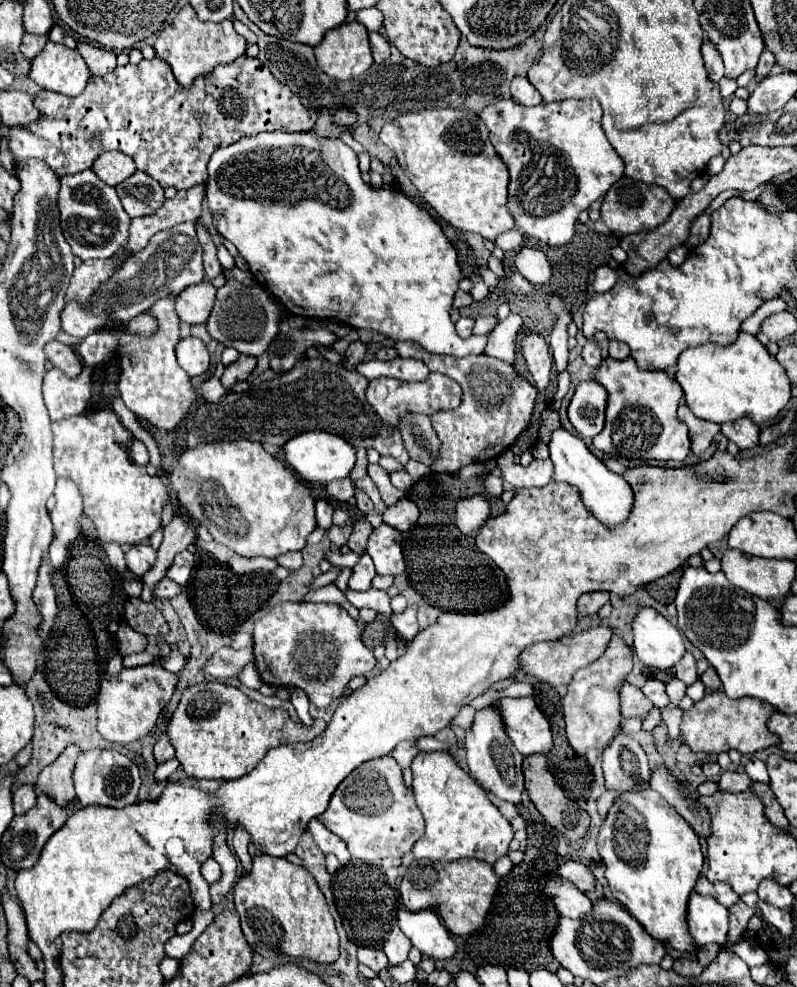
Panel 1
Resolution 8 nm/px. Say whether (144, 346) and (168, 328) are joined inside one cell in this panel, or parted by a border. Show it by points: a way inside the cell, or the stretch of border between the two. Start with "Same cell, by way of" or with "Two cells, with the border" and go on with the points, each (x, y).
Same cell, by way of (156, 341)

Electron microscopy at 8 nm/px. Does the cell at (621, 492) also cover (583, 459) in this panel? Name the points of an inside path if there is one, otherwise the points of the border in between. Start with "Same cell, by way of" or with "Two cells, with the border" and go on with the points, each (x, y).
Same cell, by way of (601, 479)

